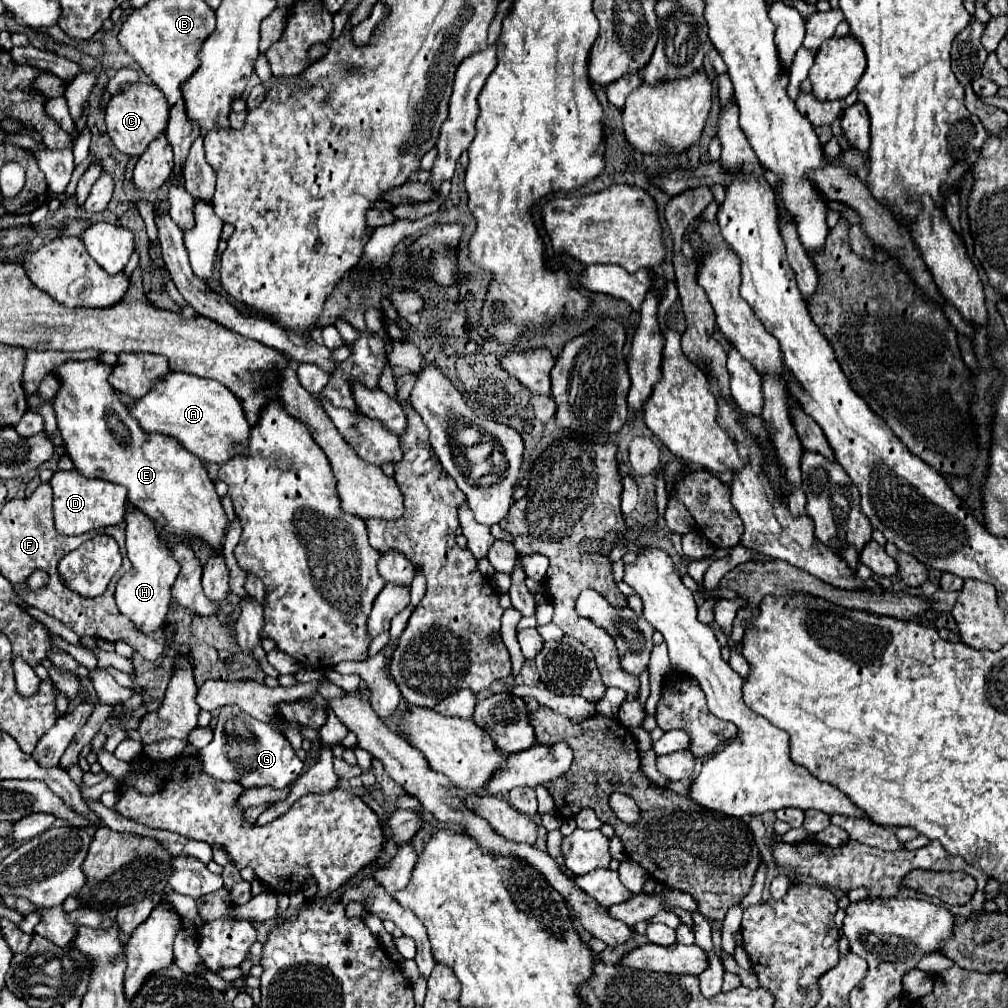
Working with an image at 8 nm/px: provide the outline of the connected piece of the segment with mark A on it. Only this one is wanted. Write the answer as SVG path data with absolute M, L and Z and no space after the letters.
M170 372L150 394L140 398L132 408L132 416L148 434L164 434L182 442L204 462L224 464L234 456L234 448L246 448L250 442L250 424L238 398L222 384L192 374Z

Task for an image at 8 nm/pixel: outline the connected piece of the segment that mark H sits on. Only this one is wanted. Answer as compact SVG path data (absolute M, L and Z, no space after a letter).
M138 508L126 512L126 552L132 568L116 584L116 604L124 616L128 616L142 632L160 628L166 620L170 606L170 588L180 572L180 564L174 560L170 548L160 540L154 522Z

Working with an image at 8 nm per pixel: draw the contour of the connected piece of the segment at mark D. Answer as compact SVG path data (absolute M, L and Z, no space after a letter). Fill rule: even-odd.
M58 470L58 472L54 472L54 476L50 478L50 486L52 486L52 492L54 492L56 530L60 534L78 536L78 534L94 530L94 528L120 524L124 520L126 494L128 494L128 490L124 486L106 482L106 480L86 478L78 470L70 470L70 472Z

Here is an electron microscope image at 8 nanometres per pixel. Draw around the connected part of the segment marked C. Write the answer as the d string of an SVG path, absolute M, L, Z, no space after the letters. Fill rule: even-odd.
M126 82L120 86L120 92L114 94L106 104L104 120L114 146L132 158L138 158L146 150L146 146L166 130L168 102L152 82Z

